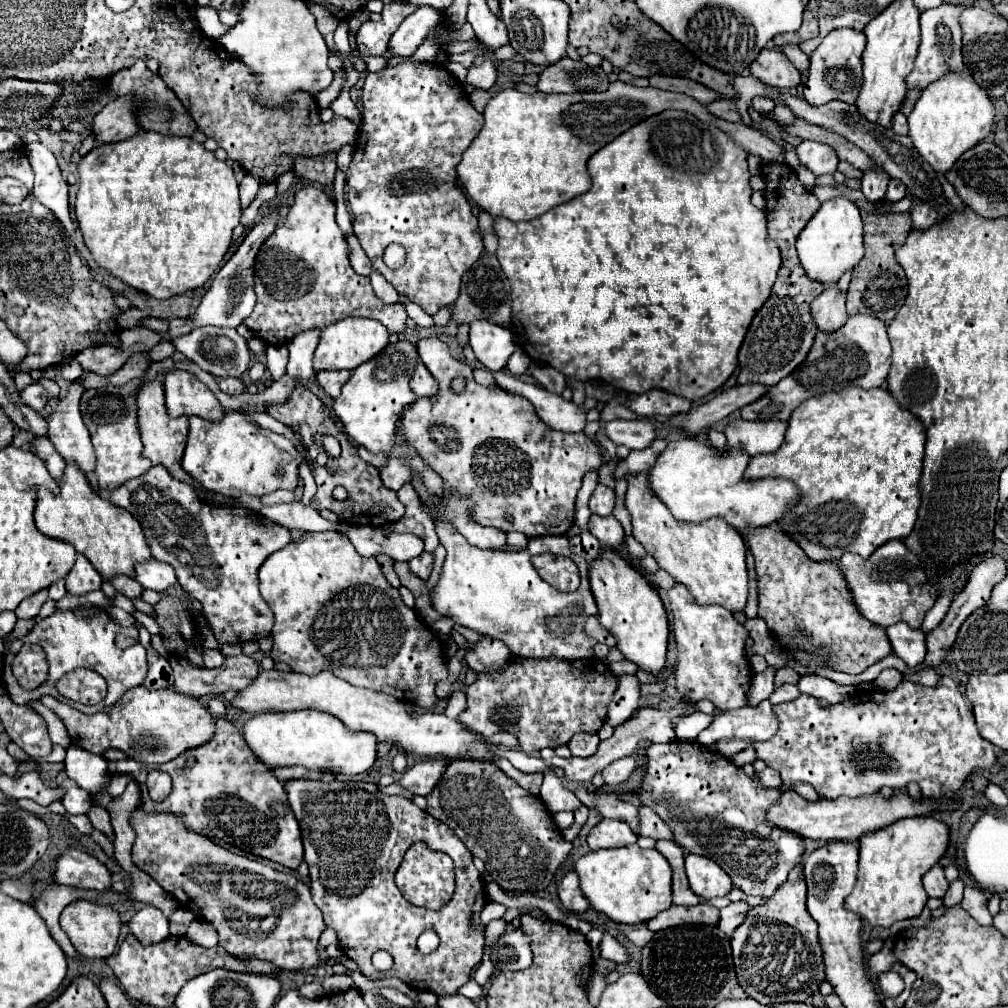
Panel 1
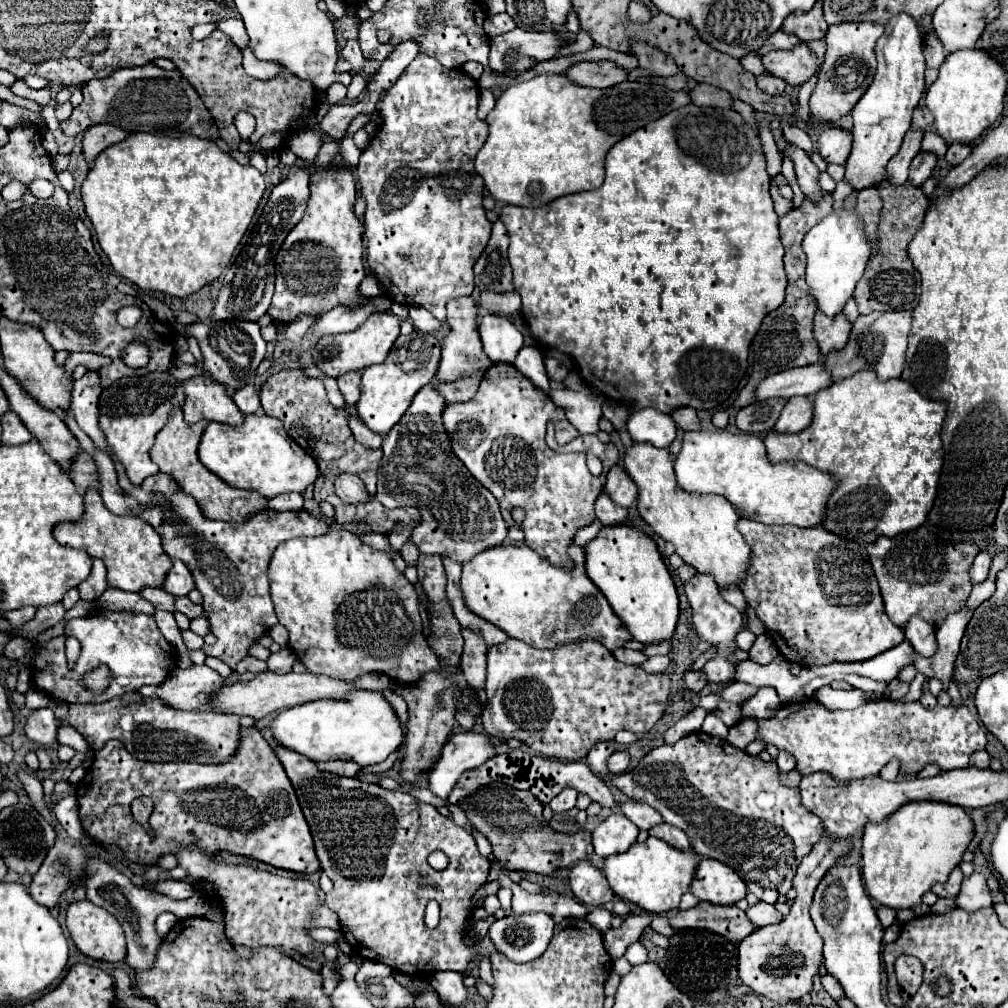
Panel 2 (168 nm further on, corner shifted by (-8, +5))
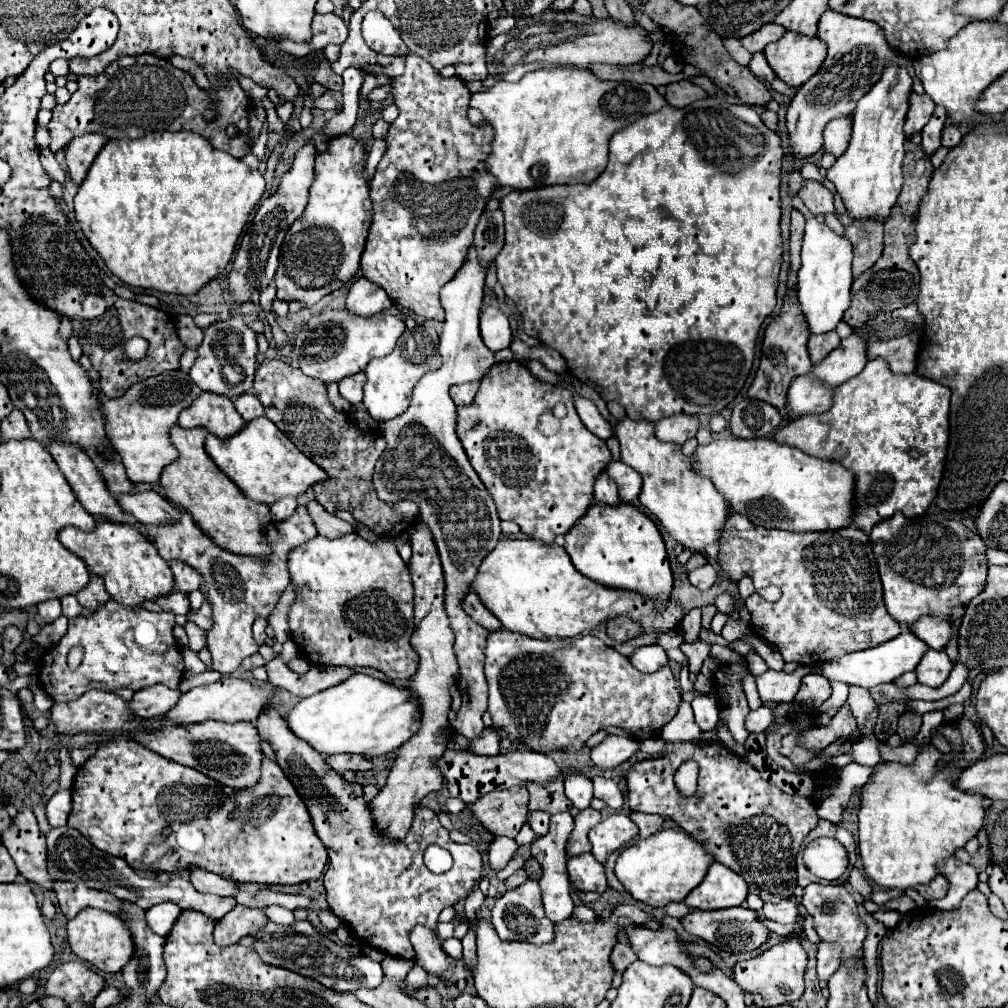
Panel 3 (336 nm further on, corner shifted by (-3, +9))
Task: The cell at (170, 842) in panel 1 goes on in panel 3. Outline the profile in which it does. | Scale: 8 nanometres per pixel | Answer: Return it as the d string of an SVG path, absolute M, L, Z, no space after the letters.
M237 904L225 918L221 918L215 926L215 944L231 946L237 944L249 932L257 932L267 922L263 908L247 908Z

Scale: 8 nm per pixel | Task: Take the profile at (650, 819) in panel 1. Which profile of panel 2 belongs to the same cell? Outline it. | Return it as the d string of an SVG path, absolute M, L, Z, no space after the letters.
M624 802L620 804L620 810L624 816L628 816L640 830L650 830L652 826L664 822L660 812L656 812L652 806L644 802Z

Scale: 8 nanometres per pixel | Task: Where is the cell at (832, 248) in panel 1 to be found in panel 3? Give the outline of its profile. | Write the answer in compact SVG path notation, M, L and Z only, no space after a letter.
M798 195L792 196L791 202L806 220L803 252L801 252L803 266L799 270L799 284L797 284L797 300L801 306L801 314L807 322L811 334L831 332L837 328L845 310L849 308L849 290L851 290L851 282L853 282L851 242L845 236L837 236L835 232L831 232L827 224L817 222L815 216L803 204Z

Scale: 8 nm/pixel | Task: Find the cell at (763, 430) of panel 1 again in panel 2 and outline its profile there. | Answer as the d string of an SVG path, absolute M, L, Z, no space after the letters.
M806 396L800 398L790 398L788 404L784 406L780 418L774 424L774 430L780 434L786 432L800 432L802 428L806 428L812 420L812 400L808 400Z

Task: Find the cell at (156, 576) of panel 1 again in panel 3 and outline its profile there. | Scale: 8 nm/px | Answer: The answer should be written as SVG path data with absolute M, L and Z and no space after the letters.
M173 560L173 562L169 562L169 566L175 576L175 590L189 594L201 586L201 582L203 582L201 574L195 572L195 568L191 568L189 564L185 564L181 560Z

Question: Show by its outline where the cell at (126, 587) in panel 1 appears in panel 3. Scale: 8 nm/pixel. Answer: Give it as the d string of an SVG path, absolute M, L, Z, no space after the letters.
M171 592L167 596L161 596L157 600L157 604L165 610L165 612L171 612L171 614L187 614L191 610L189 606L189 598L187 594L183 592Z

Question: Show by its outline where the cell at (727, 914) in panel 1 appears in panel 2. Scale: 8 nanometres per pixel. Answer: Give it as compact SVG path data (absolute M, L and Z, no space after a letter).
M756 902L754 906L748 906L746 910L746 916L748 920L754 924L754 926L768 926L768 924L776 924L780 922L782 914L772 906L772 904L766 904L766 902Z

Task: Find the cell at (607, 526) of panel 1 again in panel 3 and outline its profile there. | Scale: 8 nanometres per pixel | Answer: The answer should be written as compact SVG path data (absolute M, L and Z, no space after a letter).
M603 470L597 478L595 478L595 500L601 500L605 504L615 506L619 502L617 496L617 484L607 476L607 470Z

